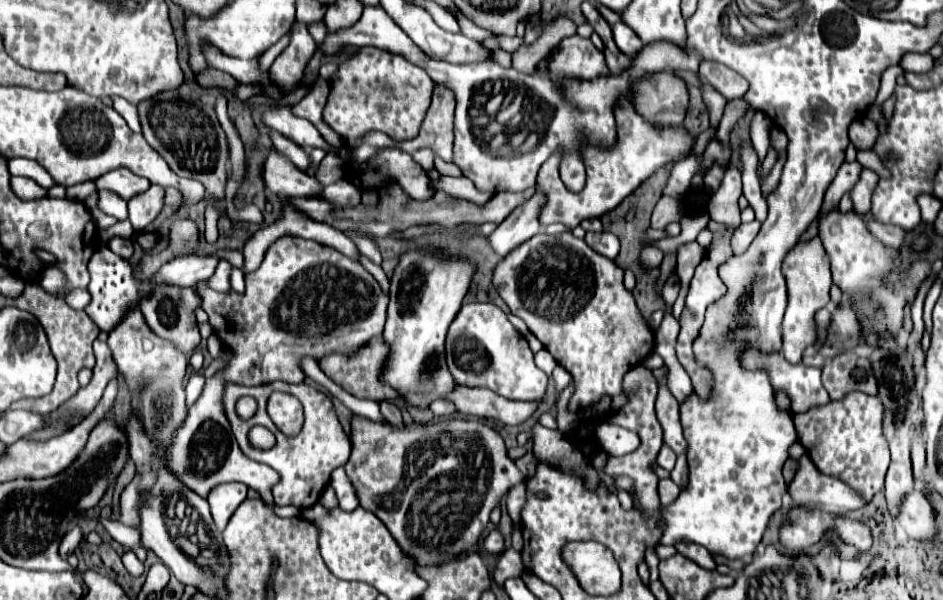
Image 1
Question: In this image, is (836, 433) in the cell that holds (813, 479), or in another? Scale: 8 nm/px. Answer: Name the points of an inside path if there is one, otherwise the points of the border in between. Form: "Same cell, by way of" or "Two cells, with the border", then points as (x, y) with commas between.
Two cells, with the border (805, 454), (812, 458), (814, 465), (822, 473), (838, 476), (847, 484), (859, 490), (869, 502)

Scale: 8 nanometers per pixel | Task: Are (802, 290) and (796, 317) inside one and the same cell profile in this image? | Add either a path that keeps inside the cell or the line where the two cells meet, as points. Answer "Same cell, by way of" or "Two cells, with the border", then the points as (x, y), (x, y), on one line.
Same cell, by way of (795, 300)

